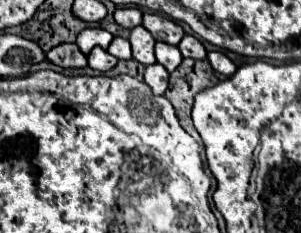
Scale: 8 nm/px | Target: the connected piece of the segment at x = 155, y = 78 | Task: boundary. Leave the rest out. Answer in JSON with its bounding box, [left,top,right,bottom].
[144,63,168,95]

